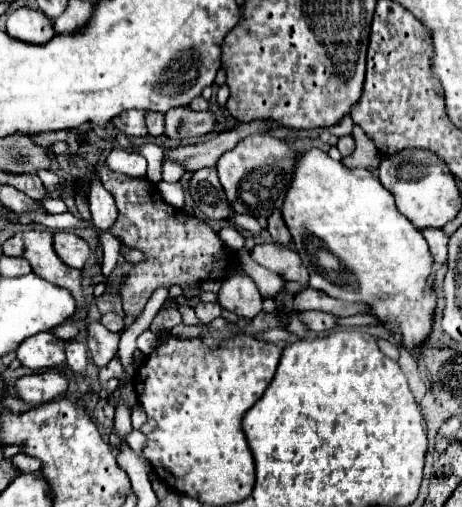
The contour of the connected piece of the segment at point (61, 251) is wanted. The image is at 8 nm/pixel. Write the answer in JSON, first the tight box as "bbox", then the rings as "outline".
{"bbox":[54,232,90,270],"outline":[[[56,232],[54,234],[54,250],[62,258],[62,262],[70,264],[72,268],[82,270],[82,266],[90,258],[90,246],[80,236],[72,232]]]}

